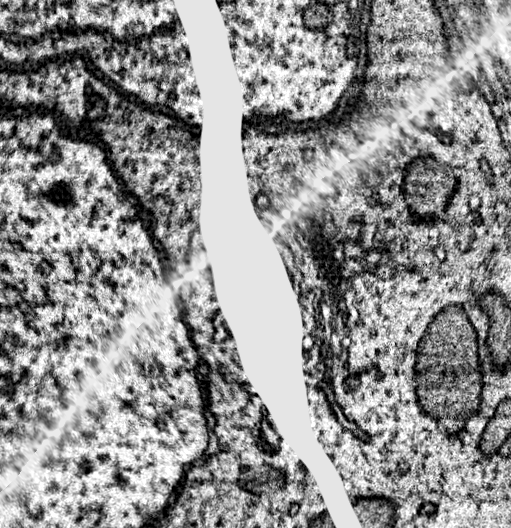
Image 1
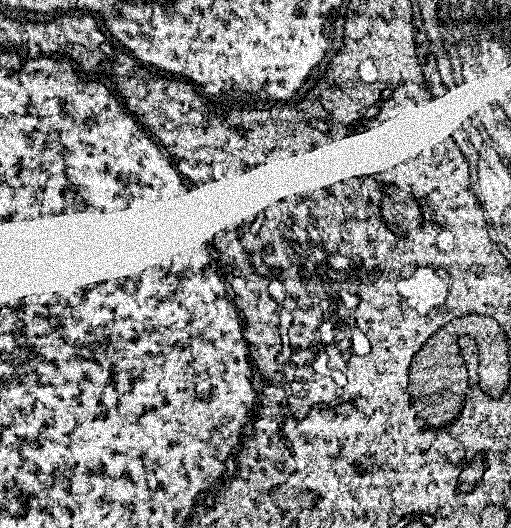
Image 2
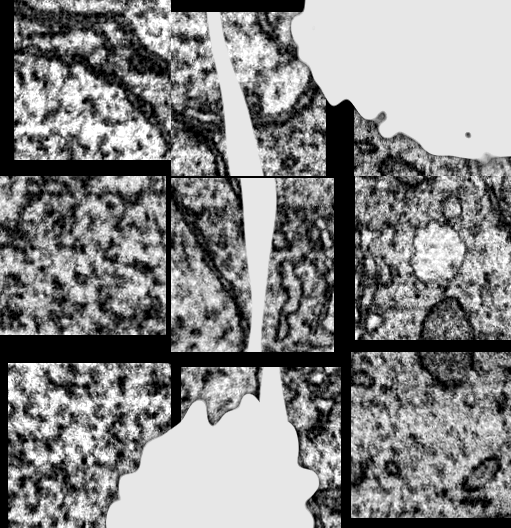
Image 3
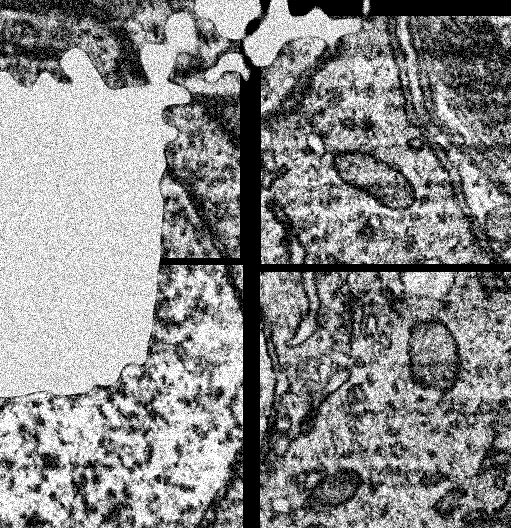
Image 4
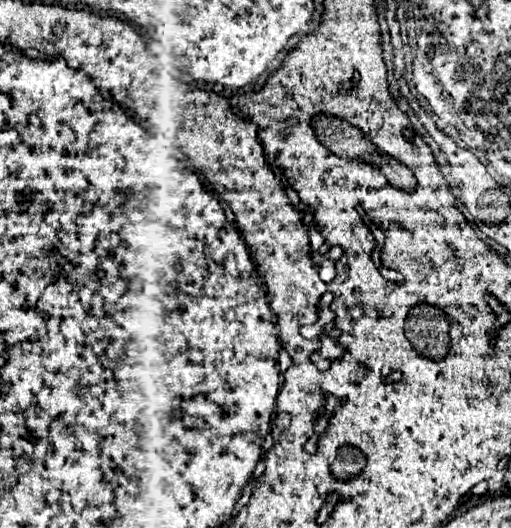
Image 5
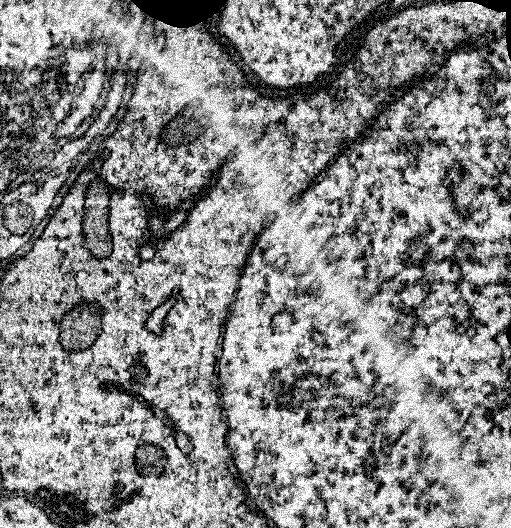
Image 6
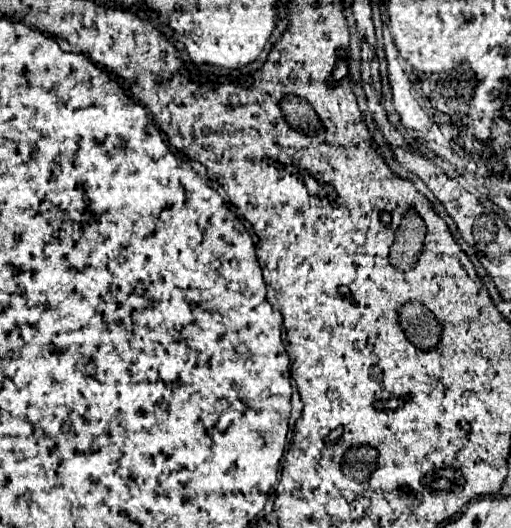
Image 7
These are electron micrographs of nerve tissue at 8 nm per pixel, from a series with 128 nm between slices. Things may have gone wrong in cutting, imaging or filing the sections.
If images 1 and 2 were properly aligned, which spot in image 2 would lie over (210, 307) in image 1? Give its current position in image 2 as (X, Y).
(258, 328)

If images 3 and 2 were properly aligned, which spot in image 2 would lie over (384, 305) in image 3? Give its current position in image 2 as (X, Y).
(376, 343)

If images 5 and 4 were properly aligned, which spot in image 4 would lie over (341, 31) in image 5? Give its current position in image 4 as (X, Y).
(346, 55)

